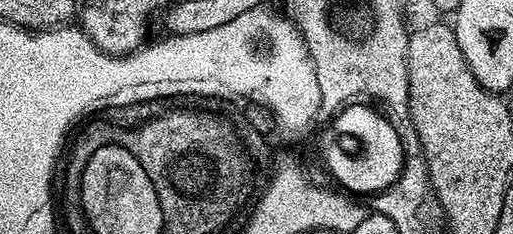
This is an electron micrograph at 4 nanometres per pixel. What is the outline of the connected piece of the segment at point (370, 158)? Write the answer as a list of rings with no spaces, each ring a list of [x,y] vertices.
[[[355,102],[344,107],[333,122],[333,132],[335,128],[337,140],[331,138],[326,144],[324,141],[321,148],[321,155],[323,154],[330,172],[350,193],[376,194],[391,186],[403,167],[405,155],[400,137],[397,136],[390,119],[373,109],[375,108],[363,102]]]

